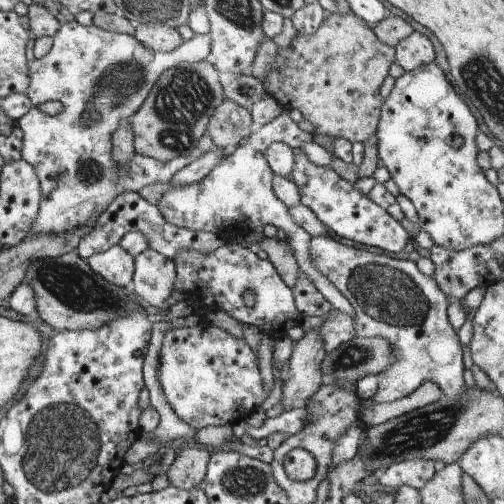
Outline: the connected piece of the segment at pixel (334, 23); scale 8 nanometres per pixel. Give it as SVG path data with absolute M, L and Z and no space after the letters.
M354 12L327 13L314 34L297 34L289 47L280 46L268 76L261 78L264 90L276 98L284 108L299 110L303 120L314 126L314 134L365 142L377 136L377 126L384 99L380 94L382 82L395 62L395 47L380 42L373 29L368 28Z

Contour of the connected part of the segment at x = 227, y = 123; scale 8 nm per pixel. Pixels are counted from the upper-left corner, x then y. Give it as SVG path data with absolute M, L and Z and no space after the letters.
M230 99L224 100L212 113L208 134L216 147L226 150L237 148L254 131L251 112Z

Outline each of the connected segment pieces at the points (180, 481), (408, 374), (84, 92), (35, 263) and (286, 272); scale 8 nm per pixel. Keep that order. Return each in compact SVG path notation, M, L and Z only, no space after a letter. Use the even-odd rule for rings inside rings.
M194 445L182 450L176 455L168 471L170 484L179 489L190 490L204 481L206 464L210 464L210 454Z
M330 236L311 238L308 252L310 252L314 268L326 276L340 291L340 294L343 294L353 305L354 312L356 312L356 335L358 337L380 337L387 340L388 344L394 348L396 360L386 370L376 375L376 394L372 397L374 402L394 402L394 400L404 398L426 381L438 384L440 390L450 400L466 392L462 346L458 338L458 331L455 331L450 324L447 314L452 300L438 288L433 277L426 276L410 259L374 254L368 250L341 244Z
M76 21L60 25L53 38L50 52L32 63L31 84L25 92L32 102L32 108L17 121L17 125L23 130L23 159L35 167L40 188L43 190L39 214L32 222L27 236L64 236L66 232L92 225L120 194L139 193L145 186L153 184L168 185L180 170L196 159L197 154L188 158L180 155L170 162L160 162L156 158L135 153L127 165L128 168L120 169L112 150L115 149L115 133L119 130L120 122L136 114L140 106L143 106L160 76L168 68L205 60L211 53L212 44L210 34L195 35L176 50L160 53L144 46L135 35L107 31L94 24L81 26ZM48 100L60 102L64 106L62 112L54 116L42 112L38 106Z
M75 252L62 256L32 260L26 268L25 282L34 290L40 318L55 331L96 330L130 312L143 312L140 300L131 287L116 286L106 282Z
M264 237L259 245L261 250L268 254L270 262L274 263L274 268L282 276L284 284L292 289L298 280L299 266L294 253L286 248L287 241L281 242L277 238Z

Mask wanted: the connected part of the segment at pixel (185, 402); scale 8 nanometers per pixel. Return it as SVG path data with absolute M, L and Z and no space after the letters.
M205 319L197 326L172 328L163 338L158 362L158 381L166 401L178 418L196 431L246 419L266 400L256 354L250 346Z

